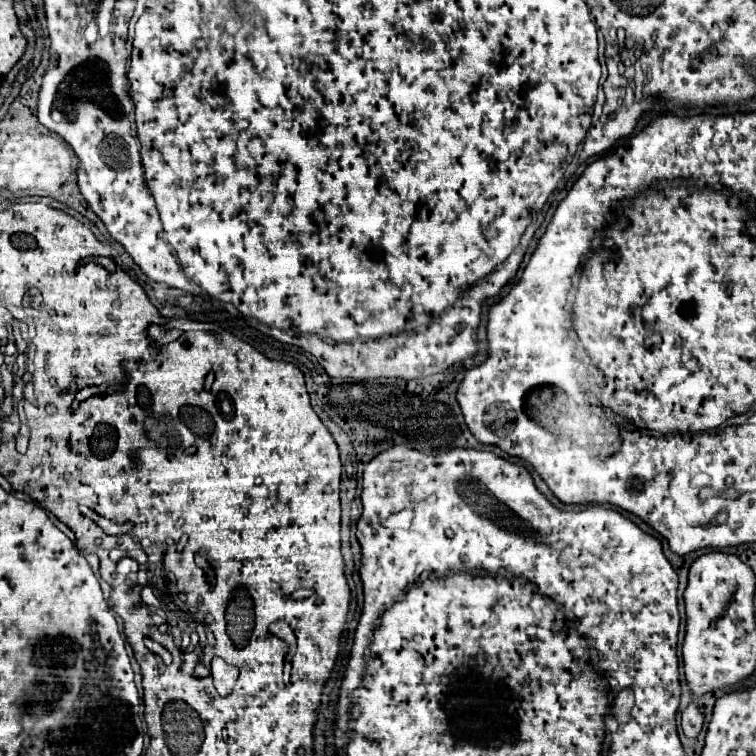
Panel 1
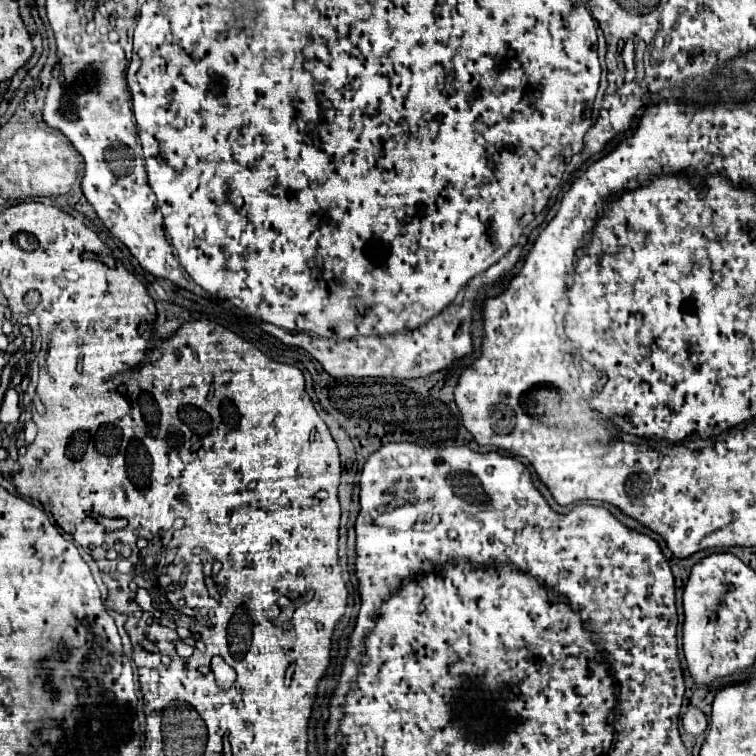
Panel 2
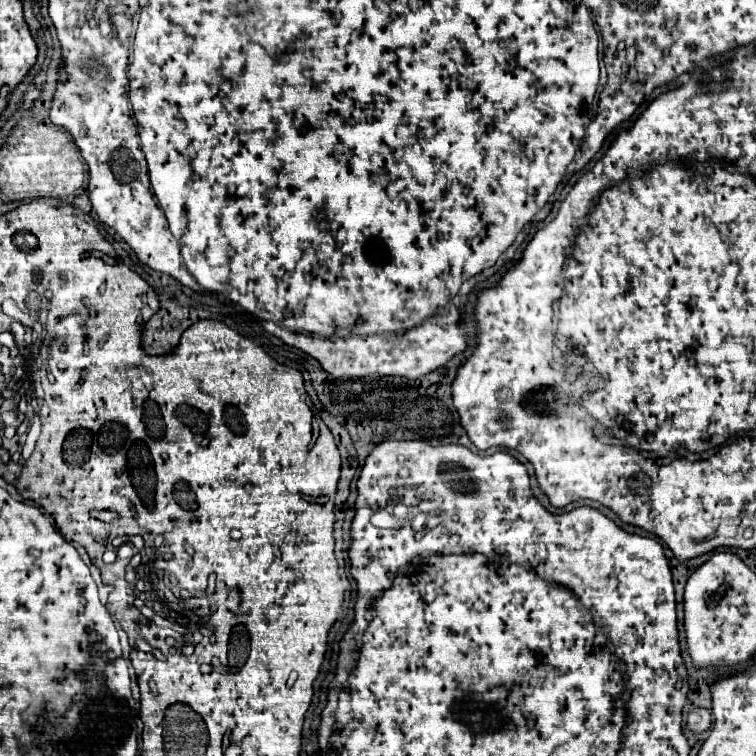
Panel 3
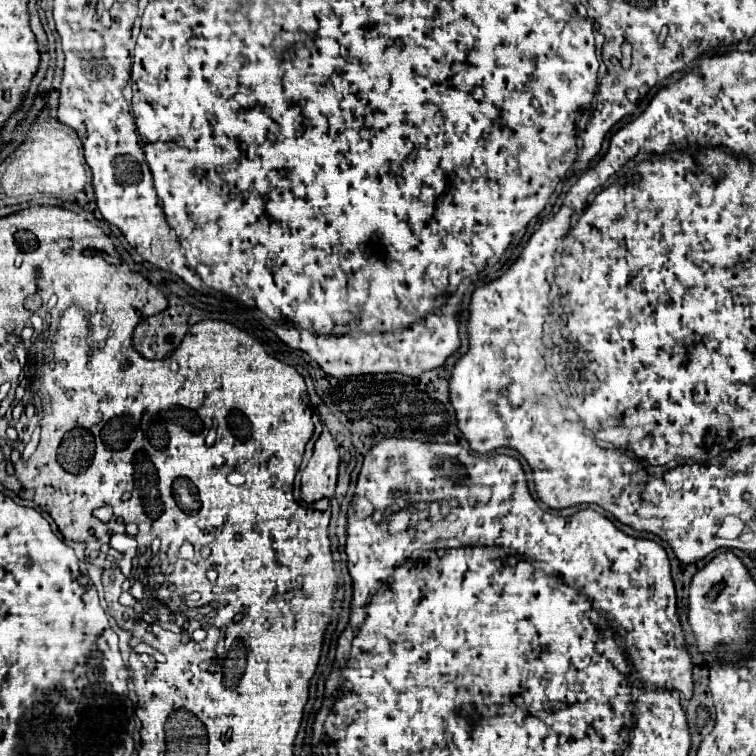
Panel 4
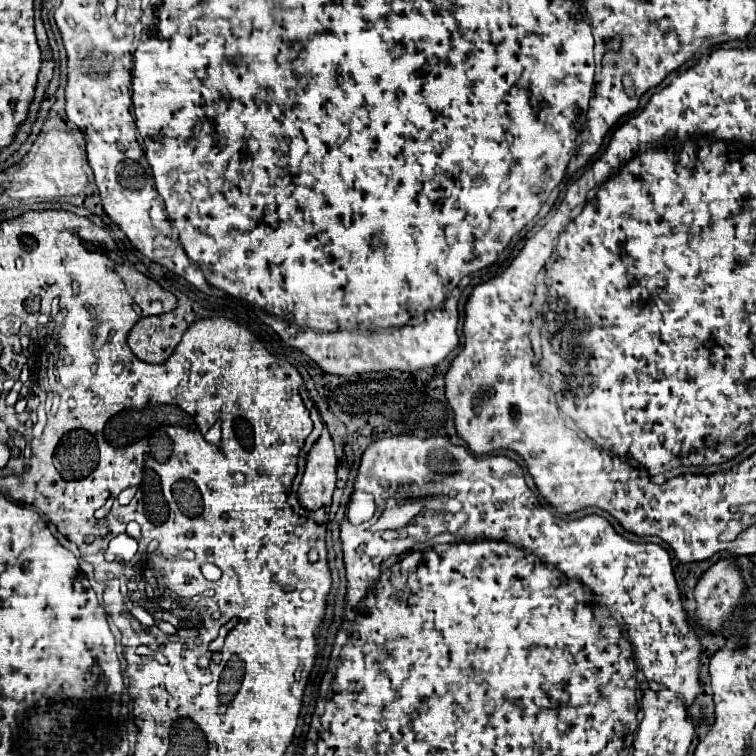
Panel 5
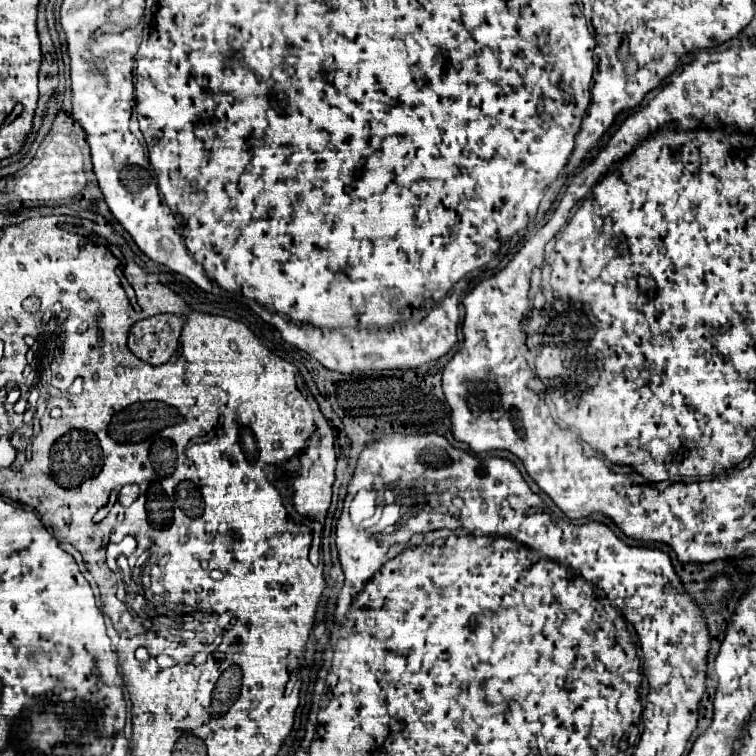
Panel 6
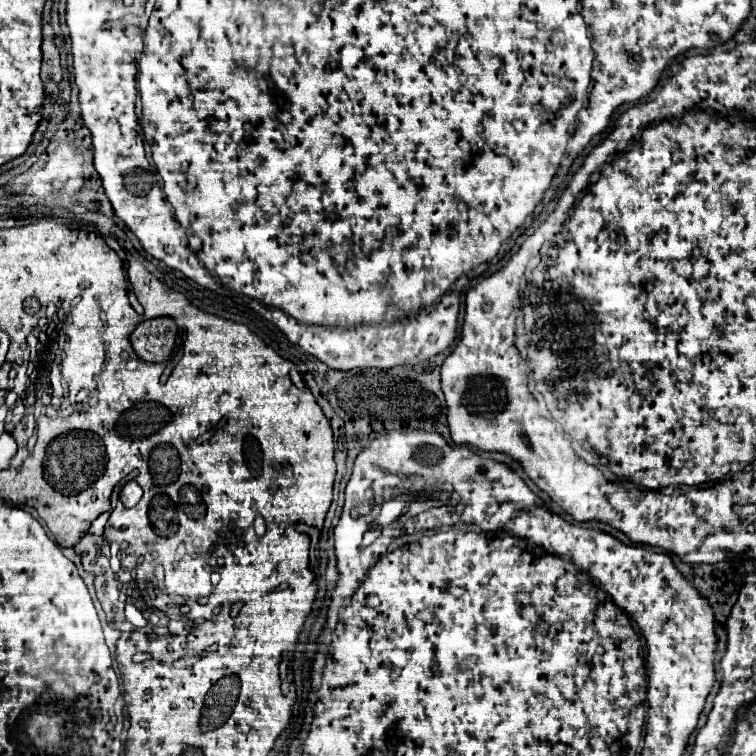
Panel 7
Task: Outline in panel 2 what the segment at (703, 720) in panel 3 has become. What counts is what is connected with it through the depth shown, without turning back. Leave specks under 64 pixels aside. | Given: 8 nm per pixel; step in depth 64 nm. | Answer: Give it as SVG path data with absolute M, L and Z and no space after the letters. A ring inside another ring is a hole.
M689 707L686 714L682 716L682 724L684 724L684 730L688 734L702 734L708 726L706 715L696 707Z

